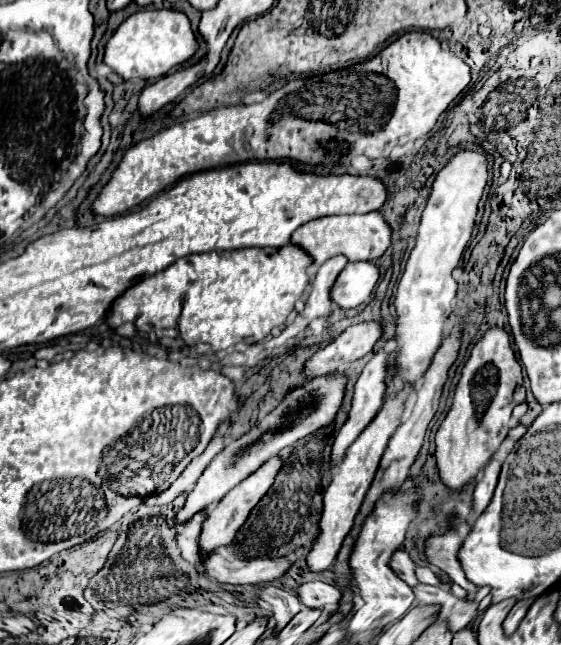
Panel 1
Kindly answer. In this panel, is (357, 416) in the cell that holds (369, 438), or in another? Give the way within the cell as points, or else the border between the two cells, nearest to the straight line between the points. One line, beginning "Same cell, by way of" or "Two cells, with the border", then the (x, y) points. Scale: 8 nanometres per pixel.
Two cells, with the border (339, 464), (346, 456), (346, 451), (348, 451), (350, 445), (354, 443), (359, 434), (366, 429), (376, 416), (376, 413), (381, 409)

